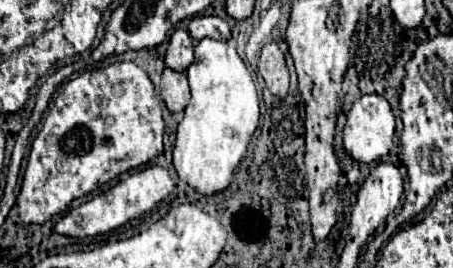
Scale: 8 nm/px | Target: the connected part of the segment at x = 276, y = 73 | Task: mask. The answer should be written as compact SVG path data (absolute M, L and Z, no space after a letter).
M267 43L261 49L261 57L259 57L259 73L265 79L269 91L273 95L285 97L289 91L289 71L285 65L285 57L281 53L281 49L277 47L277 43Z

